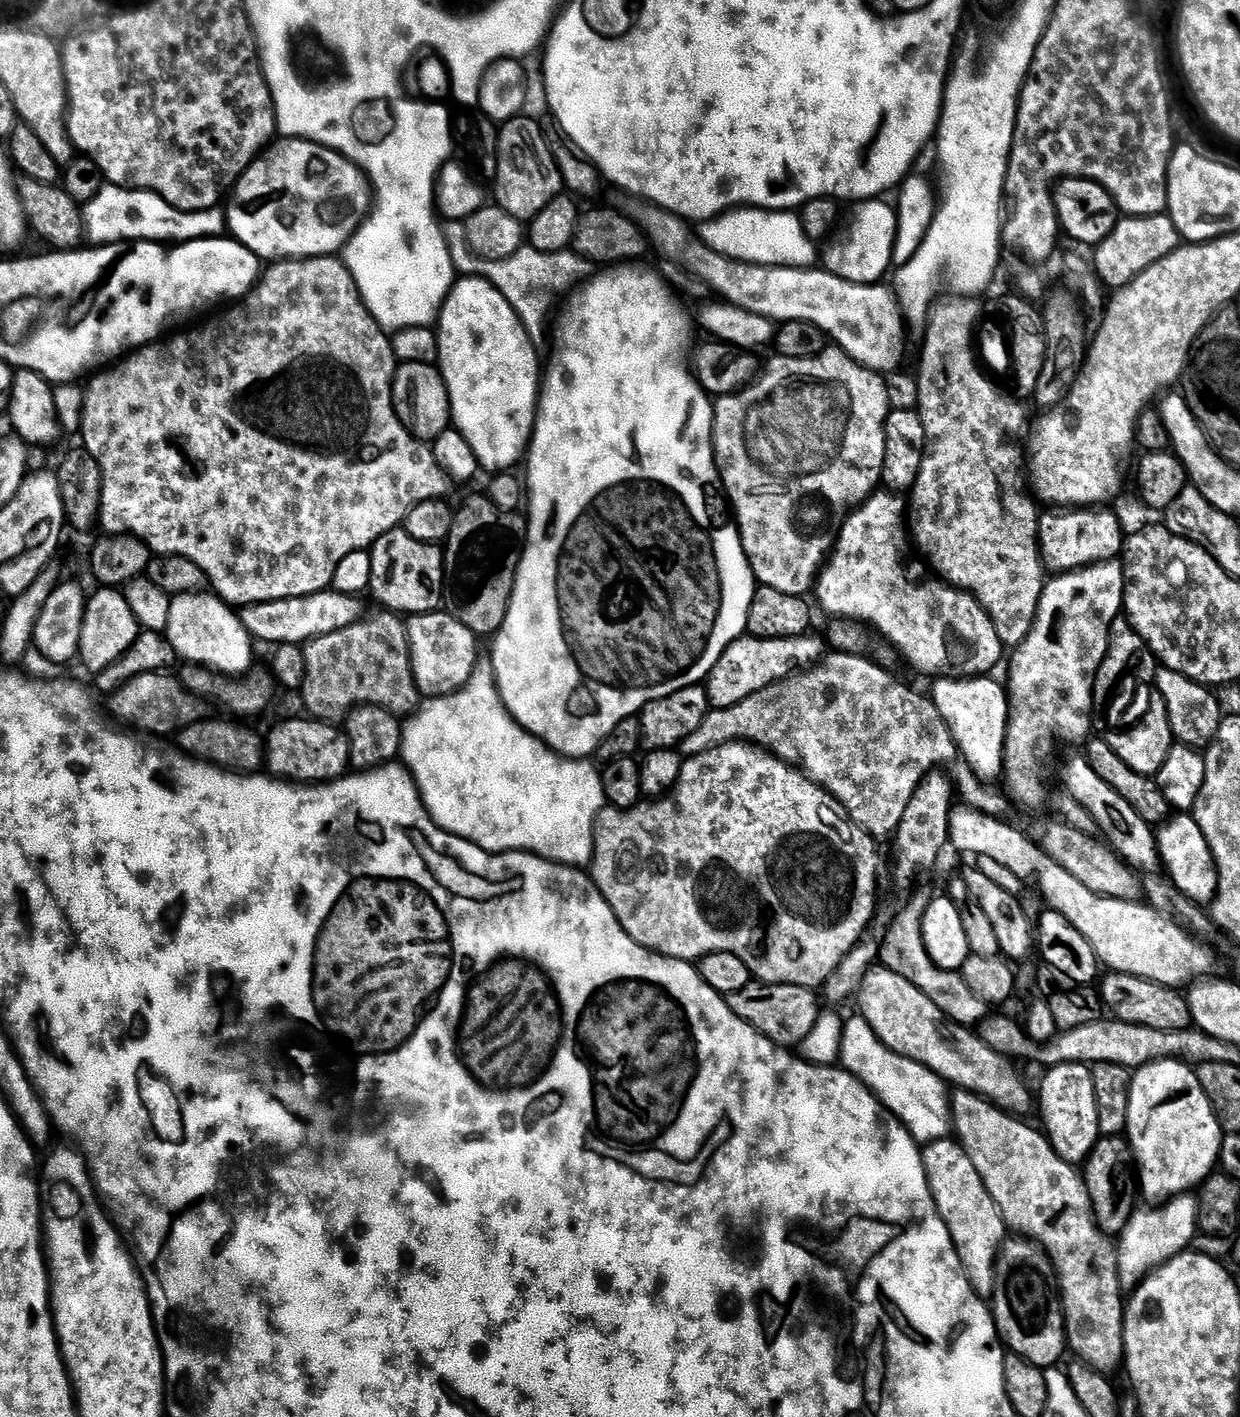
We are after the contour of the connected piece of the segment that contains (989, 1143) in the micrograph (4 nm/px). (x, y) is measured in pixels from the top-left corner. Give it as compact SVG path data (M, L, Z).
M956 1090L951 1093L950 1099L952 1101L952 1123L954 1125L955 1135L958 1137L962 1147L966 1150L966 1154L970 1154L970 1162L974 1162L974 1167L977 1168L978 1174L982 1174L982 1182L986 1186L986 1190L990 1190L990 1198L994 1198L994 1202L1002 1214L1005 1225L1011 1231L1012 1228L1016 1231L1013 1233L1031 1240L1033 1244L1039 1244L1043 1248L1044 1253L1052 1260L1052 1271L1060 1293L1060 1304L1064 1307L1064 1333L1068 1339L1067 1351L1071 1355L1073 1352L1076 1355L1073 1357L1079 1363L1090 1366L1099 1372L1113 1374L1112 1372L1121 1371L1124 1368L1124 1310L1126 1300L1122 1295L1121 1289L1118 1287L1116 1278L1113 1241L1100 1231L1092 1218L1092 1207L1090 1206L1088 1191L1084 1185L1083 1175L1073 1165L1068 1164L1062 1158L1058 1158L1058 1154L1052 1148L1052 1143L1048 1141L1048 1137L1044 1135L1043 1131L1039 1127L1031 1128L1024 1121L1024 1118L1017 1118L1011 1111L993 1104L991 1100L986 1100L982 1096L977 1096L974 1092Z

